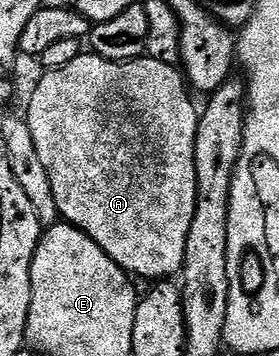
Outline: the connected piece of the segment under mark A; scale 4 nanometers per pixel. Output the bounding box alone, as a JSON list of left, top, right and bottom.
[26,53,201,281]

